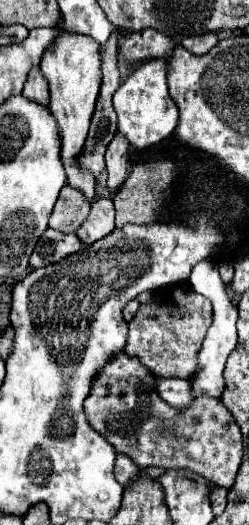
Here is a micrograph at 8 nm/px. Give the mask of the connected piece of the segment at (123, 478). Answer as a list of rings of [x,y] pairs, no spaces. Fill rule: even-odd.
[[[116,456],[116,466],[114,466],[114,476],[120,484],[128,484],[134,474],[138,472],[138,466],[128,458],[128,456]]]

